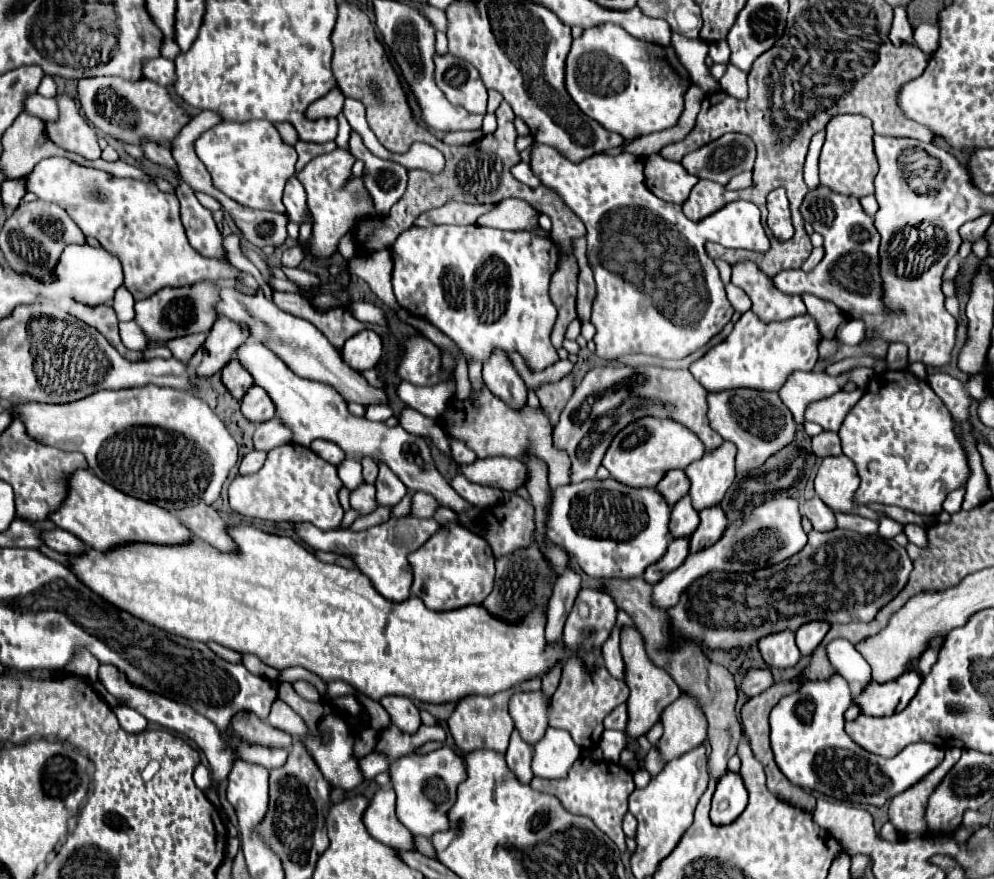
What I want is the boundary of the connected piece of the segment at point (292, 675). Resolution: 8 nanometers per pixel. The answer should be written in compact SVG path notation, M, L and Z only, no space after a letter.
M303 667L283 669L283 673L281 673L281 677L279 677L279 681L291 681L291 683L295 683L295 681L299 681L299 679L309 681L311 685L315 685L315 687L321 691L321 695L325 695L325 693L327 693L327 683L323 683L323 681L321 681L321 677L317 677L315 673L311 673L311 671L307 671L307 669L303 669Z

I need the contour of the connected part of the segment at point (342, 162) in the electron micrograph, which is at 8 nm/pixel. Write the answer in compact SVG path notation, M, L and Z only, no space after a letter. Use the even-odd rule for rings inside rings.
M337 147L333 153L325 153L315 157L313 161L309 161L297 175L299 183L305 187L307 191L307 205L313 213L313 217L317 219L317 229L311 235L311 251L317 257L331 257L337 251L337 243L339 239L357 225L357 217L359 221L363 221L365 217L375 217L375 207L371 205L371 195L367 193L363 179L361 177L353 177L351 167L355 163L355 157ZM323 217L327 217L327 229L323 229L325 221L321 221Z

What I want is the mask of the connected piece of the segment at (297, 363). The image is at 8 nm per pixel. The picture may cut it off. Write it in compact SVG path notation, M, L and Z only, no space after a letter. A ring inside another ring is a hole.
M221 289L221 303L219 303L219 317L229 317L237 323L245 323L249 327L251 337L257 341L263 341L273 353L277 353L299 377L307 377L313 381L323 381L335 387L345 401L355 401L361 405L373 405L387 401L385 389L371 387L363 375L353 371L341 355L335 351L335 347L323 337L323 333L309 321L299 319L291 313L285 313L275 303L267 301L265 295L243 295L235 293L235 289Z

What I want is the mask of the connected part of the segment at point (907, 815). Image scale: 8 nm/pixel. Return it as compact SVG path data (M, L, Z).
M949 747L945 751L945 759L939 765L939 769L931 771L923 781L919 781L919 785L891 799L889 821L903 835L903 839L917 839L921 835L927 835L927 825L925 825L927 799L937 789L939 781L943 781L943 777L949 773L949 769L959 761L959 757L961 749Z

